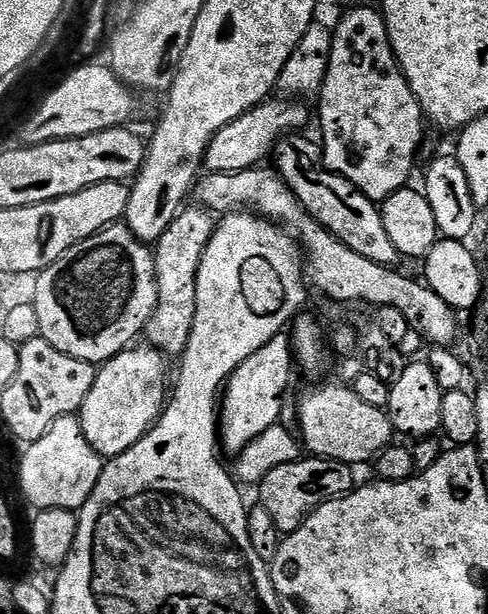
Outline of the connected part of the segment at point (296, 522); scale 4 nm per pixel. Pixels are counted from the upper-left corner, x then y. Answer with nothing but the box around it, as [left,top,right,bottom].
[260,459,356,534]

